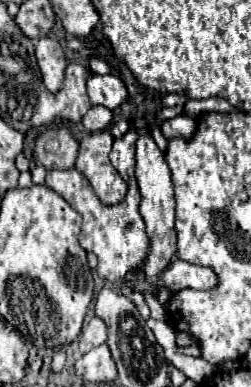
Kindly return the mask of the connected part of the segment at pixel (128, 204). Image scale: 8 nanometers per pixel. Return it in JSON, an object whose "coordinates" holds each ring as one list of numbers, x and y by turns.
{"coordinates":[[132,126,122,138,114,140,114,146,112,146,112,148,116,148,116,156,122,156,122,168,120,168,118,174,122,176,124,182,128,182,128,194,120,204,113,206,103,205,98,196,94,194,92,186,84,184,84,176,80,172,76,172,74,168,72,170,52,170,46,176,46,186,50,186,52,190,56,188,56,192,78,214,82,214,84,224,82,224,82,232,80,232,80,244,82,244,84,250,94,252,98,256,98,268,96,270,98,270,100,278,104,278,106,282,112,282,112,284,124,282,128,272,140,272,142,264,146,260,146,256,148,256,148,248,150,248,144,220,139,212,141,196,138,182,132,176,136,140,138,140,138,128]]}

